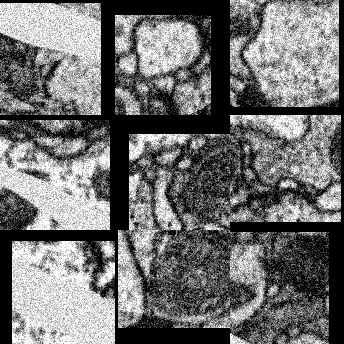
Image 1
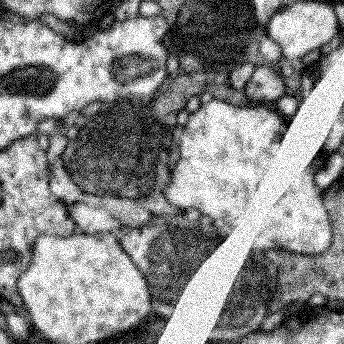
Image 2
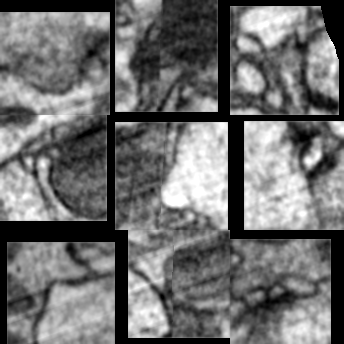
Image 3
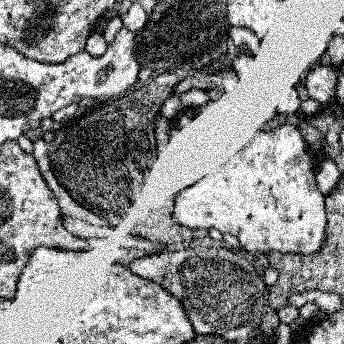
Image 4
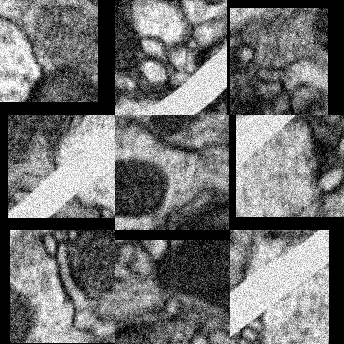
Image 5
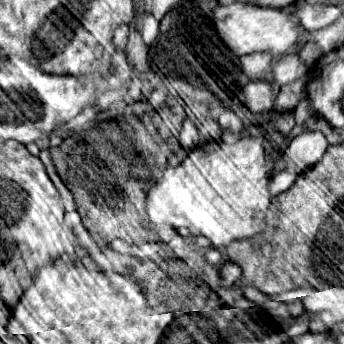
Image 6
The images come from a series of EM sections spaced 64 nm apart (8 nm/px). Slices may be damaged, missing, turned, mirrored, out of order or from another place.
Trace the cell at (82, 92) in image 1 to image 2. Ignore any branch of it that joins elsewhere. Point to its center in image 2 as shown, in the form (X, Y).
(236, 166)

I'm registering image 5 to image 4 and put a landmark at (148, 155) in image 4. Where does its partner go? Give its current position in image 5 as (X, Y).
(60, 126)

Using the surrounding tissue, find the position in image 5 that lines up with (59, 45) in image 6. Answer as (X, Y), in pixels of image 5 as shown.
(182, 121)

